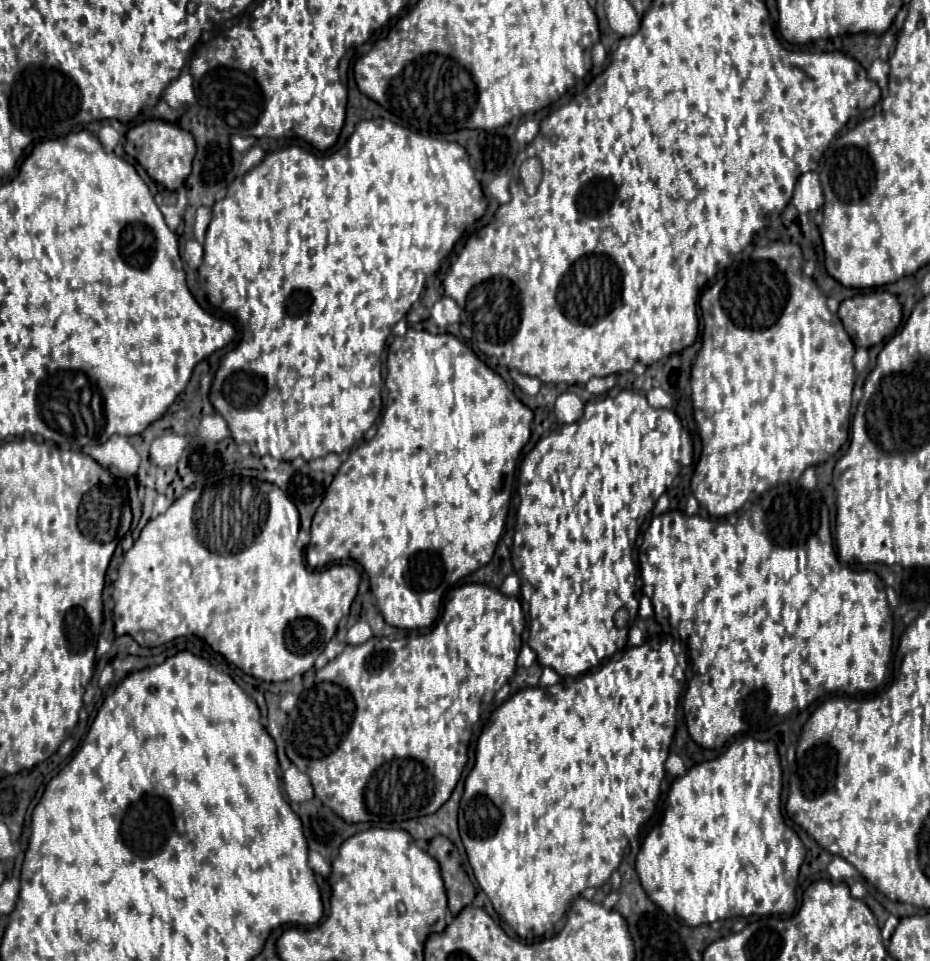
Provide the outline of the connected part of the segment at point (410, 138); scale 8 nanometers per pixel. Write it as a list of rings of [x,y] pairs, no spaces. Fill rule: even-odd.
[[[385,118],[359,122],[345,146],[327,156],[315,156],[301,146],[287,146],[283,150],[269,152],[261,164],[251,168],[247,174],[237,176],[229,184],[225,198],[213,204],[213,216],[203,242],[203,263],[199,269],[199,276],[205,279],[209,302],[225,312],[235,314],[243,324],[241,344],[219,360],[219,368],[209,390],[209,400],[213,408],[225,418],[233,440],[237,444],[249,444],[255,456],[269,454],[279,460],[303,458],[307,462],[327,456],[329,452],[341,454],[361,442],[363,434],[373,426],[381,412],[381,354],[391,328],[419,298],[425,278],[439,268],[439,262],[483,216],[485,208],[487,200],[483,196],[481,184],[475,180],[475,172],[469,166],[469,156],[463,146],[393,124]]]

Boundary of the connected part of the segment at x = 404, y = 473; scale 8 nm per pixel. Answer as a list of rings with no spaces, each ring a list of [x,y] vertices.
[[[409,328],[407,334],[403,336],[403,344],[399,350],[389,350],[387,356],[387,376],[385,378],[385,388],[387,389],[385,414],[379,422],[379,432],[365,444],[357,446],[351,450],[347,460],[341,464],[337,470],[311,526],[311,548],[307,546],[307,564],[313,568],[323,568],[329,564],[337,562],[337,546],[333,542],[325,542],[325,530],[321,530],[321,524],[345,524],[341,532],[351,534],[347,540],[347,548],[353,560],[357,560],[365,572],[369,574],[371,582],[371,592],[377,598],[377,606],[383,614],[387,624],[397,626],[397,628],[425,628],[431,626],[439,614],[439,606],[443,596],[467,574],[475,572],[477,568],[485,566],[499,542],[499,536],[503,532],[505,516],[509,510],[509,500],[511,500],[511,488],[513,488],[513,478],[515,478],[515,466],[517,466],[517,456],[521,454],[521,448],[527,444],[529,434],[531,434],[531,420],[533,412],[507,388],[503,378],[487,368],[469,346],[465,346],[460,339],[453,334],[429,334],[425,330],[413,330]]]

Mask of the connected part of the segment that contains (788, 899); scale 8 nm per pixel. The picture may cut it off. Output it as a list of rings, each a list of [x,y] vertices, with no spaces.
[[[743,736],[719,758],[693,766],[673,782],[663,820],[643,840],[635,870],[647,896],[663,912],[687,926],[701,926],[733,916],[793,914],[797,904],[797,874],[803,858],[805,846],[781,814],[781,764],[777,746],[773,740],[761,742]]]

